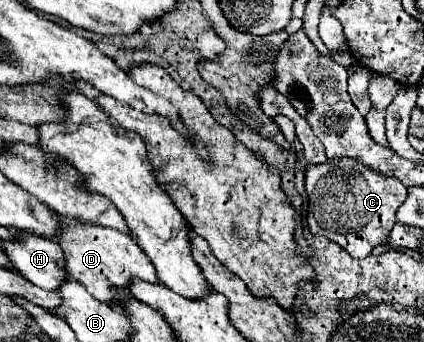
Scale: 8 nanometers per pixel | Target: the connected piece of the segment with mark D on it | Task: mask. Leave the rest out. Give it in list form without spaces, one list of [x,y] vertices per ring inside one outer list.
[[[61,217],[61,223],[65,223],[65,235],[55,241],[63,249],[69,279],[79,281],[91,295],[95,295],[95,299],[101,299],[103,303],[109,303],[113,307],[119,303],[119,295],[111,291],[111,287],[127,287],[131,277],[139,277],[151,283],[157,281],[151,261],[129,235],[83,219]]]

